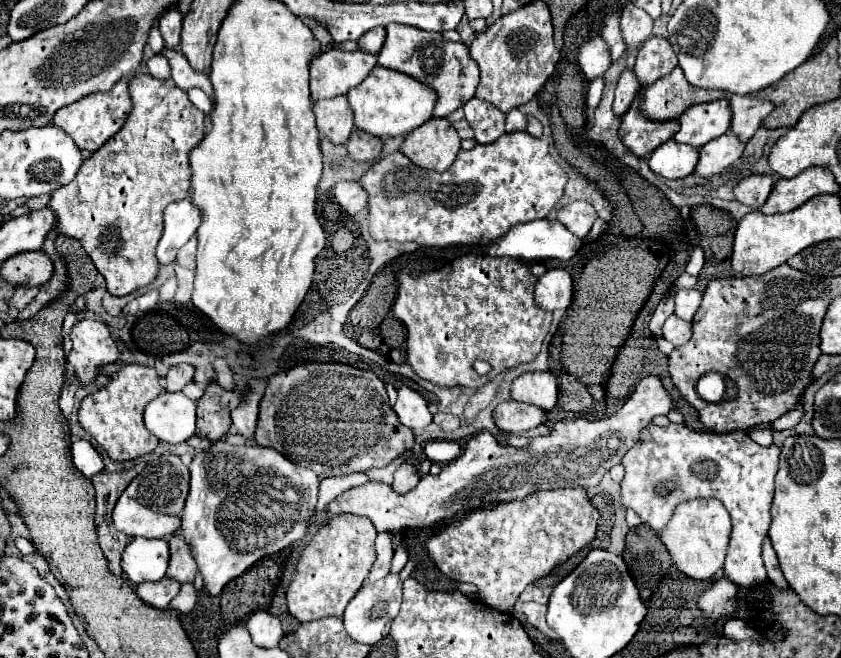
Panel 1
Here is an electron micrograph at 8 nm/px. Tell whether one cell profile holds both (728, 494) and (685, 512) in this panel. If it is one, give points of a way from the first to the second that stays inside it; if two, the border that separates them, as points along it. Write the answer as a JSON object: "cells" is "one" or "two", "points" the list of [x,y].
{"cells":"two","points":[[659,534],[660,531],[664,530],[664,527],[672,518],[676,507],[680,503],[697,498],[714,498],[722,502],[732,520],[727,554]]}

